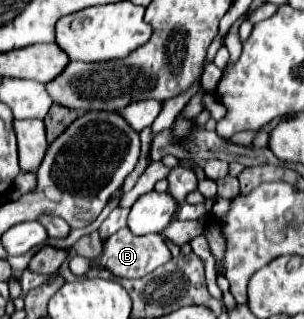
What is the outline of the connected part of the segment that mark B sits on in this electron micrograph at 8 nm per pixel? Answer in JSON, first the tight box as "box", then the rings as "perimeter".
{"box":[69,227,172,279],"perimeter":[[[124,227],[118,233],[114,233],[112,237],[108,237],[108,241],[104,243],[104,253],[99,257],[88,260],[84,257],[75,256],[71,259],[69,267],[76,276],[83,276],[91,267],[97,267],[99,269],[110,269],[116,277],[132,279],[132,277],[144,277],[146,273],[152,273],[154,269],[168,263],[170,259],[172,259],[172,253],[166,247],[166,241],[164,241],[164,237],[160,233],[134,235],[128,227]]]}

